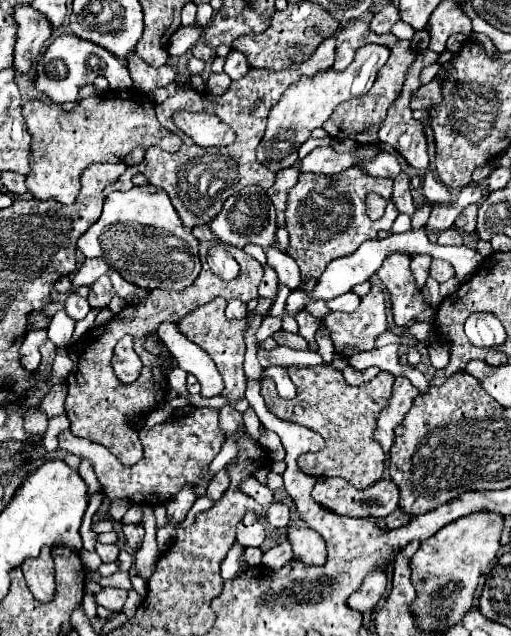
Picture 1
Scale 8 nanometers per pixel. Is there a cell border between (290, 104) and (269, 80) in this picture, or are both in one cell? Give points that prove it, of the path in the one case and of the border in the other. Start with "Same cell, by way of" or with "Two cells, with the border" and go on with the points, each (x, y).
Two cells, with the border (257, 148), (267, 130), (269, 111), (282, 99), (283, 93), (302, 78), (315, 77), (317, 73), (332, 69)

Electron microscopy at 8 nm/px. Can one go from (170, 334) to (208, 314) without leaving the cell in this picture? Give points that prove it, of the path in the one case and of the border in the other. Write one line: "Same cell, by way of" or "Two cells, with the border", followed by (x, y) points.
Two cells, with the border (177, 323), (179, 331), (183, 332), (183, 335), (189, 341), (196, 343), (203, 351), (206, 351), (217, 364), (217, 369), (224, 381), (222, 395)

